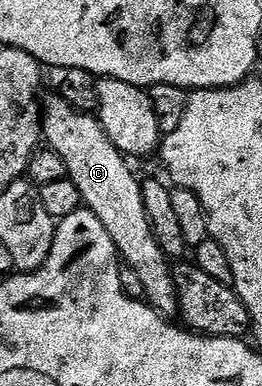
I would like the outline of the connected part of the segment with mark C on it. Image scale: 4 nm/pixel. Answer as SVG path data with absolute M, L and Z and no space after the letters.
M52 92L47 98L48 95L42 102L42 138L47 149L58 152L62 164L68 169L68 179L74 188L78 188L81 203L94 212L94 216L102 220L102 228L110 232L119 261L127 269L128 266L132 269L133 276L144 289L143 301L159 314L175 315L180 305L176 299L170 259L156 243L150 228L146 204L142 200L141 179L136 179L135 172L128 167L129 159L110 144L110 136L106 136L99 117L74 109L59 93Z

